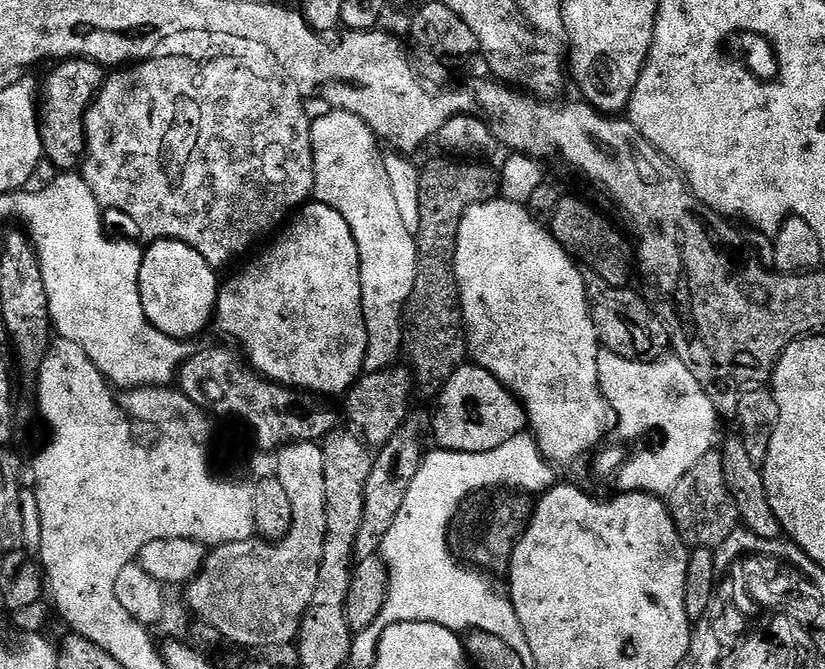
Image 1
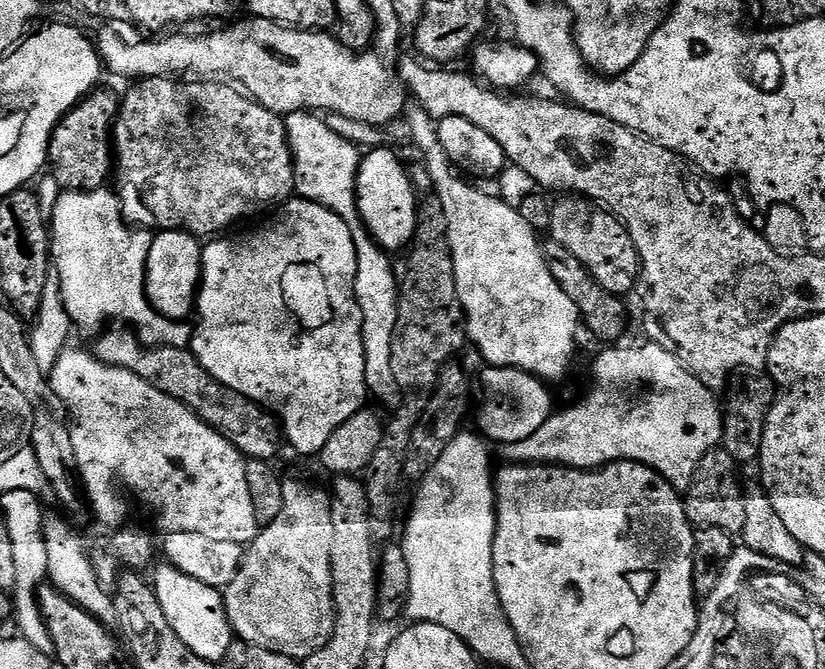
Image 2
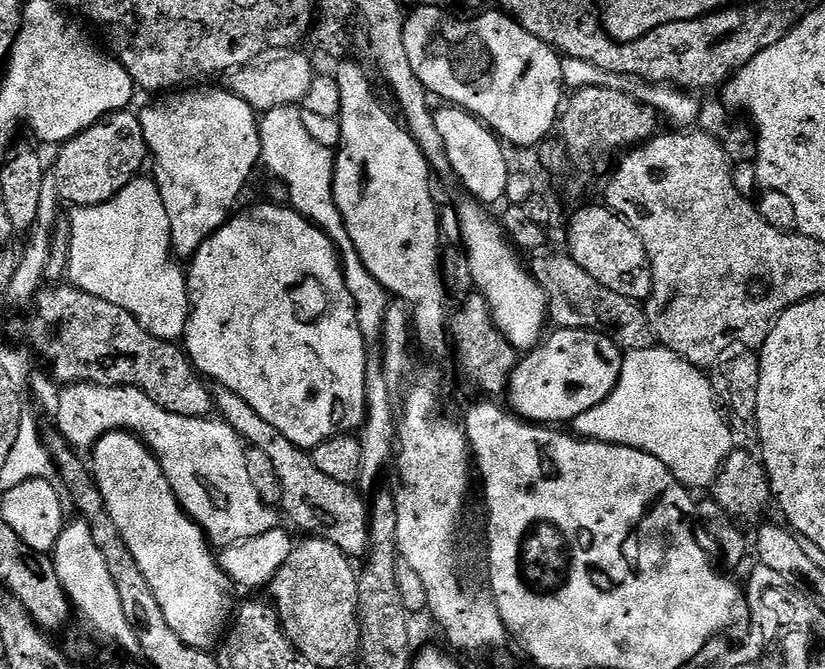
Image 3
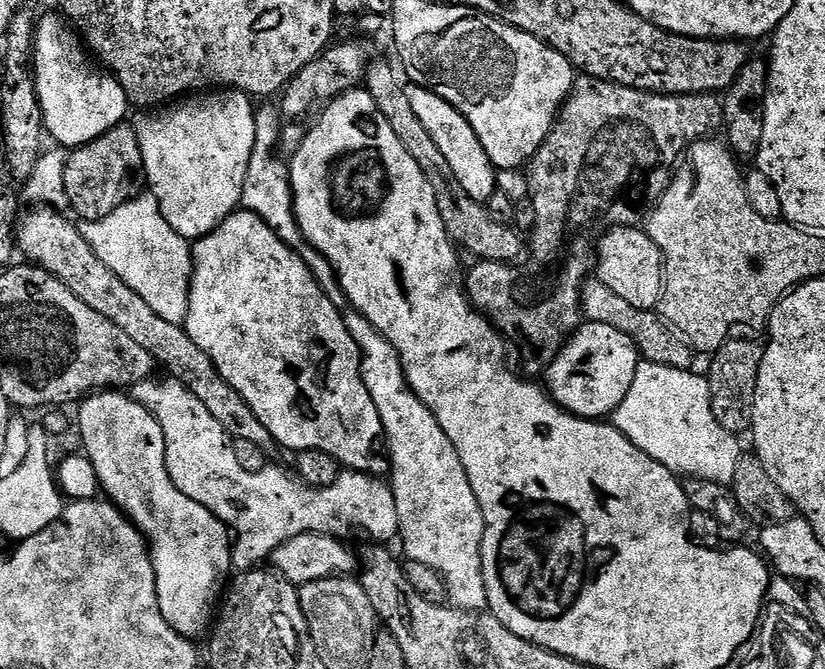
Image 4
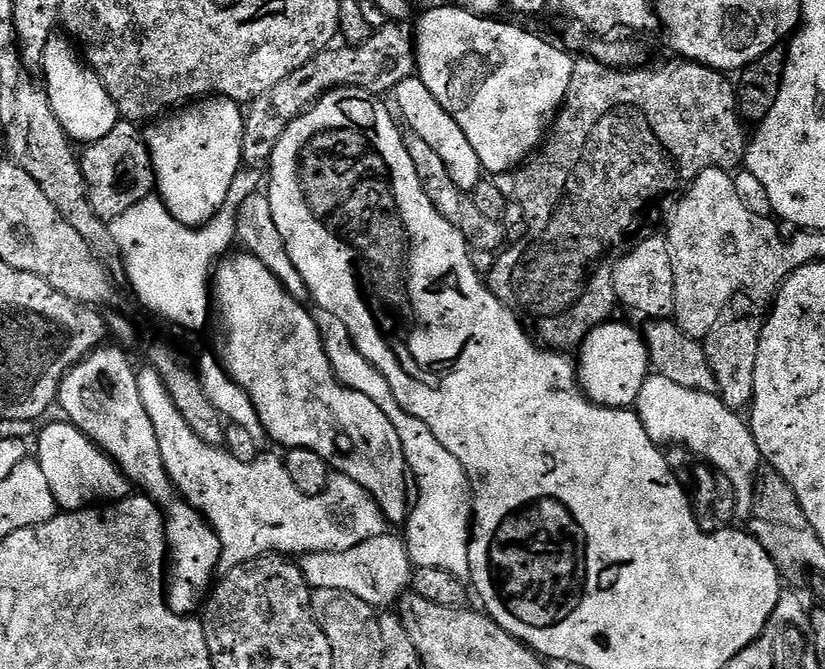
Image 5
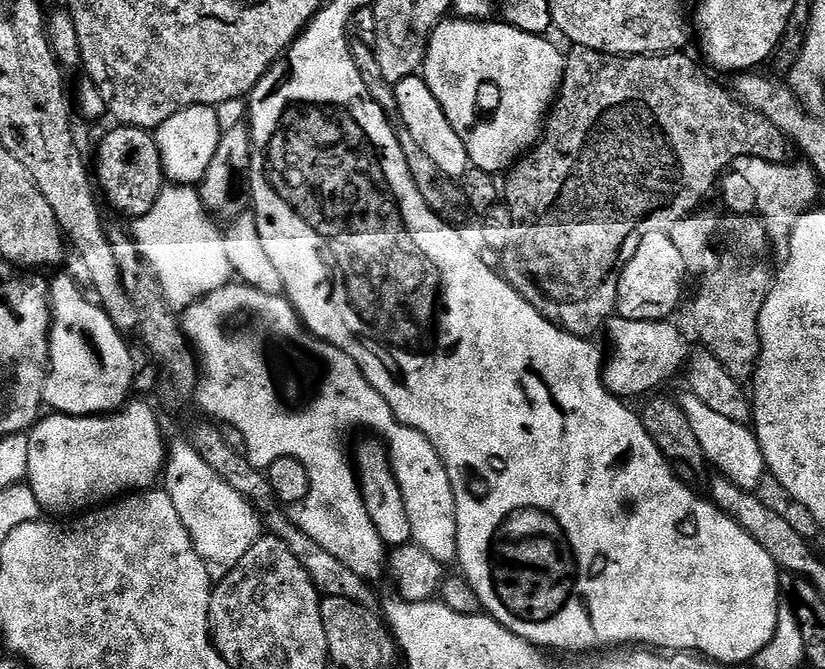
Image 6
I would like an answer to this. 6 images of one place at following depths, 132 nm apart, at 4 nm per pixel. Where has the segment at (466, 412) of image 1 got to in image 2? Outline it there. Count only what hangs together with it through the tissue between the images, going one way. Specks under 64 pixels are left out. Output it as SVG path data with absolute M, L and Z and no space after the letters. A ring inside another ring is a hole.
M488 366L480 376L480 384L484 387L484 401L480 404L480 428L489 441L497 440L503 446L511 446L530 438L540 429L543 424L548 423L554 415L552 408L552 396L548 393L549 385L540 377L532 375L531 372L523 372L521 368L497 368Z

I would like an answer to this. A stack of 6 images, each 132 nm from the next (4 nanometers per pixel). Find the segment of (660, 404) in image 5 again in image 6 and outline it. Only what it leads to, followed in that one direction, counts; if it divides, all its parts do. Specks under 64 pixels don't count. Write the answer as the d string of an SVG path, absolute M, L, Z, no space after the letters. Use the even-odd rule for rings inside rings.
M685 394L684 397L680 396L678 401L694 428L695 437L701 443L708 464L712 466L717 464L720 467L717 469L737 486L745 488L747 492L755 492L760 479L766 475L764 455L755 431L749 425L730 422L730 418L722 418L722 414L710 410L710 406L706 406L706 402L702 402L702 398L697 396Z

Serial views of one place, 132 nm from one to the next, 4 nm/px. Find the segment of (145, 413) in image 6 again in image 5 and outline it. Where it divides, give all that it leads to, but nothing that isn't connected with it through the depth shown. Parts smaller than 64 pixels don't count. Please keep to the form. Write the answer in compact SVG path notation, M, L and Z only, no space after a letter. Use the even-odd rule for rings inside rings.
M70 422L48 424L40 432L40 441L34 444L34 459L46 474L47 485L56 499L57 509L78 512L101 502L124 500L130 494L128 479L111 458L82 430Z

